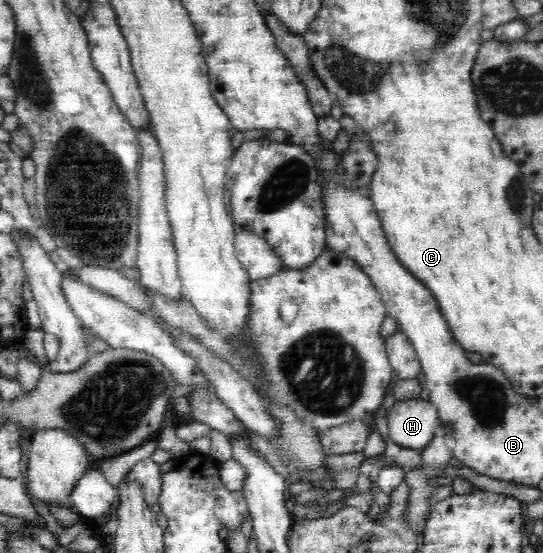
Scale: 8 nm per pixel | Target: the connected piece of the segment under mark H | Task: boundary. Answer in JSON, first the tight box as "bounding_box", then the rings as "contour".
{"bounding_box":[387,398,440,453],"contour":[[[421,398],[396,401],[387,417],[388,437],[404,449],[420,453],[433,438],[440,420],[438,411]]]}

